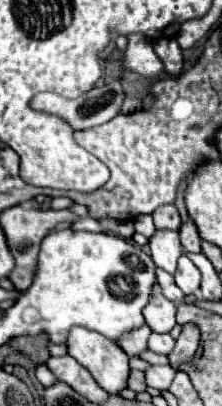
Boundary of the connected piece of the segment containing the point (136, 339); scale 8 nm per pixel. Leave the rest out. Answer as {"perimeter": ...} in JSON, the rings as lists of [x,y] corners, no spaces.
{"perimeter":[[[142,326],[134,332],[128,332],[124,334],[120,340],[118,340],[118,346],[130,356],[130,358],[138,358],[142,352],[148,350],[148,336],[152,334],[152,330],[148,326]]]}

